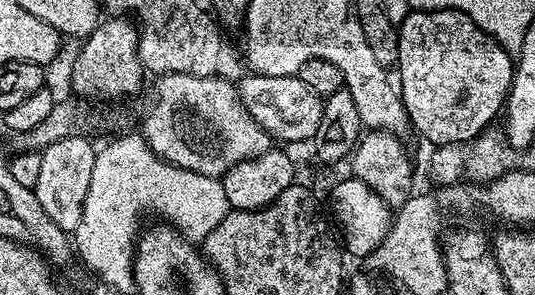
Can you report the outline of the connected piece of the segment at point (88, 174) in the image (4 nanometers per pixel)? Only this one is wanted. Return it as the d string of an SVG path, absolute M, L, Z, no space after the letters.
M82 134L60 138L60 142L52 142L52 146L40 152L40 178L36 178L34 193L40 200L40 206L44 206L44 214L48 214L48 218L52 218L52 222L56 222L56 226L67 234L73 234L80 226L84 198L88 198L88 186L92 182L96 148L86 138Z

